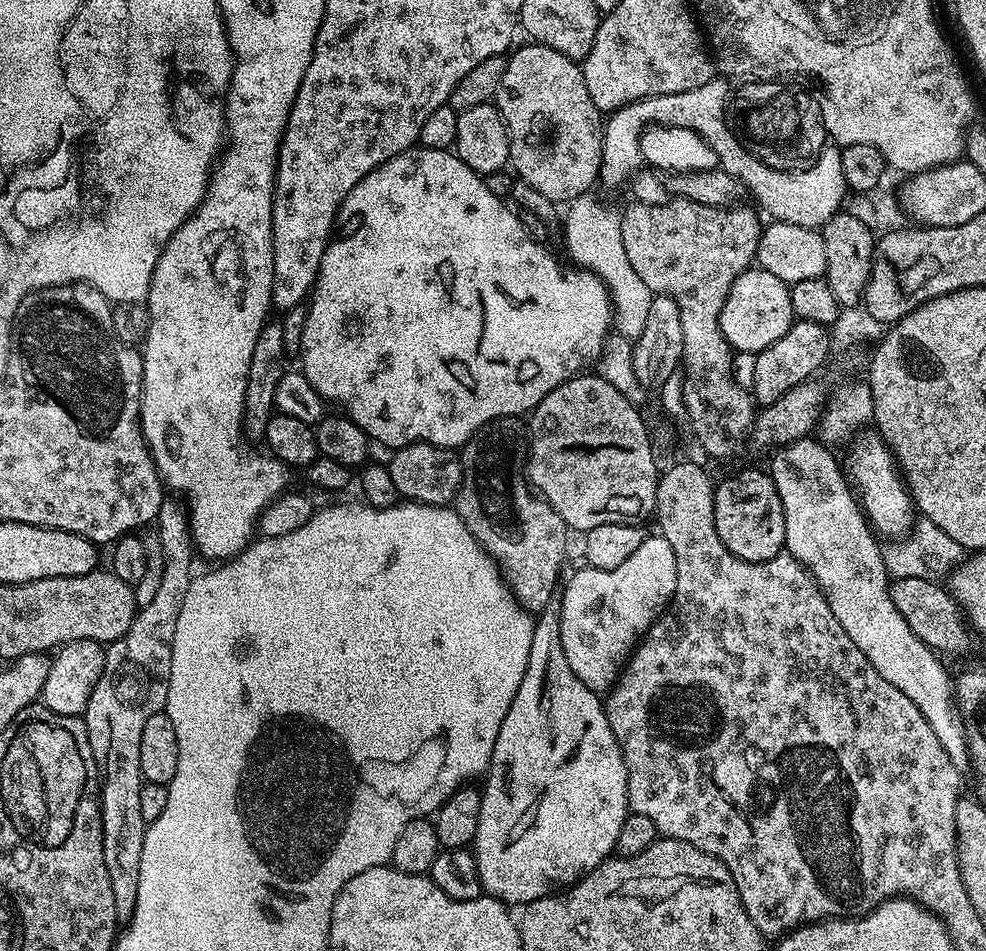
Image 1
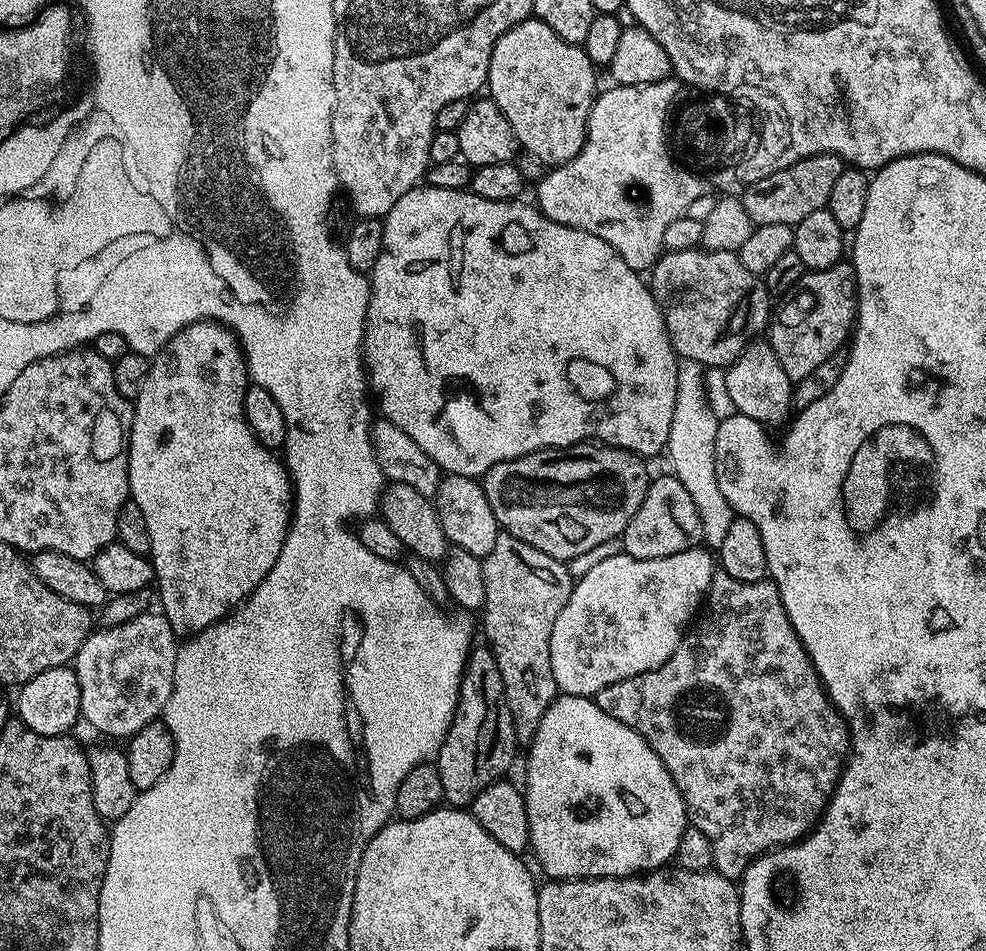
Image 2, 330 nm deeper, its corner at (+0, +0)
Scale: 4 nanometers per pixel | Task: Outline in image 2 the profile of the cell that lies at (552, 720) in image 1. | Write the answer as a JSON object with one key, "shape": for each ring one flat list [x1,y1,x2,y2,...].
{"shape":[[557,695,552,701,546,714,542,714,538,730,534,734,531,744,527,745,528,765,524,768,524,784,522,791,526,802,526,814,530,822,530,845,531,855,536,855,536,860,540,863,540,868,545,872,545,877,553,880,590,880,598,876,635,876,646,872,654,872,657,868,663,868,673,863,678,841,682,839,682,834,690,827,688,823,688,807,670,776,670,770,662,764,662,758,650,750,646,738,638,734,626,722,618,722,602,706,596,704,595,699,587,696,565,696]]}

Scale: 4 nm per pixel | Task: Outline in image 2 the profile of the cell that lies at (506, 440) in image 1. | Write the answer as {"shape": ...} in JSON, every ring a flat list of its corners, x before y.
{"shape":[[507,534,498,537,494,542,494,550,490,550,490,554,482,557,482,563,486,582,486,598,482,609,486,638,484,640,491,649,502,676,505,700,513,718,517,741,527,746,531,744,538,730,542,714,546,714,546,710,558,695,554,670,550,666,550,634,554,630,554,622,562,606,566,606,570,598,574,578,568,572,565,561,550,558,550,554,542,554,542,550,534,550,534,546,522,542,522,538,514,538]]}

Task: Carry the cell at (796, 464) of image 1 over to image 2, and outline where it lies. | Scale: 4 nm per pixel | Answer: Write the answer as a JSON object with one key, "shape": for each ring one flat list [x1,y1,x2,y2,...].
{"shape":[[760,343,749,344,744,353,728,365,725,371,727,393,730,394,736,411,746,414,746,418,754,418,765,426,783,425,789,419,788,411,793,411,794,408,794,382,786,370,782,370,782,362,778,362,772,353,771,343]]}

